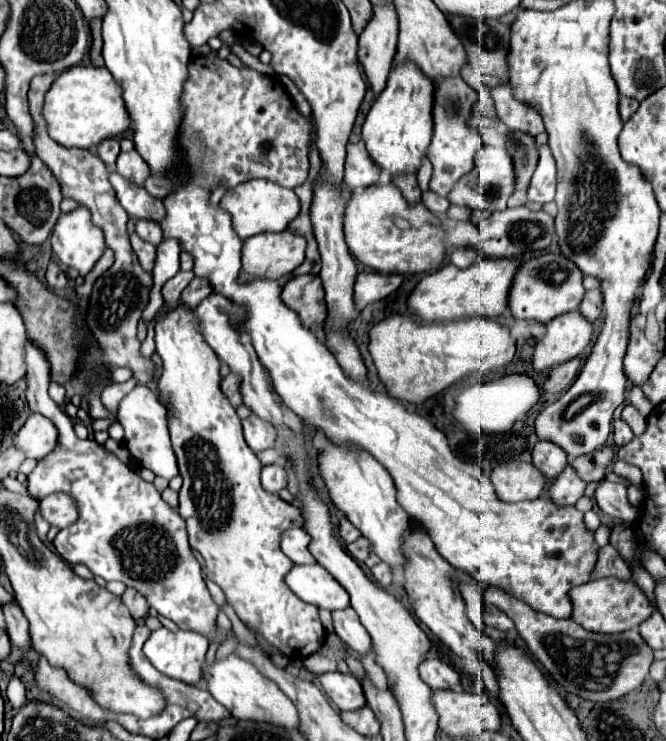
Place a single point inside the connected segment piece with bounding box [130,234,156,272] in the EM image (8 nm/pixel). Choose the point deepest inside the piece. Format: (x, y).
(145, 251)

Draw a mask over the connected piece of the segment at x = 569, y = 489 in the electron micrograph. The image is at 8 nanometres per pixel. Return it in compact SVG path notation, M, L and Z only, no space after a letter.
M566 466L562 476L558 476L550 484L546 498L550 502L554 502L556 506L574 506L578 502L578 498L584 494L584 488L586 488L586 484L576 476L576 472L570 466Z

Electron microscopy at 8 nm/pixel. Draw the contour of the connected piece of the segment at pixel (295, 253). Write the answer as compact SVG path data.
M290 230L272 234L256 234L244 240L242 248L242 280L248 278L272 278L292 274L304 262L306 238Z

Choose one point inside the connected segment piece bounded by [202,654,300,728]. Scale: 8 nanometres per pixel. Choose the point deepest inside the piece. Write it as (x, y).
(235, 682)

